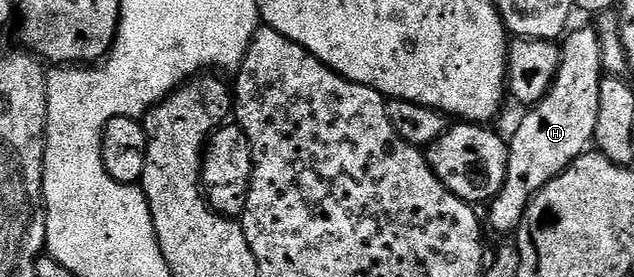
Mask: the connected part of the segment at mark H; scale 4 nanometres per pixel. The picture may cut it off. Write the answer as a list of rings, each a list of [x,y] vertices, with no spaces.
[[[573,29],[571,33],[563,39],[560,46],[560,67],[556,73],[554,84],[550,88],[550,92],[542,99],[538,105],[531,107],[527,111],[528,114],[516,126],[516,131],[513,132],[512,138],[508,142],[508,171],[506,172],[506,180],[502,184],[502,188],[498,192],[498,196],[492,199],[490,205],[487,207],[488,218],[486,214],[486,222],[493,226],[496,230],[509,230],[515,232],[520,228],[520,221],[524,219],[526,208],[532,203],[533,198],[546,188],[546,184],[550,184],[550,180],[554,180],[564,171],[567,166],[570,166],[574,160],[578,160],[586,151],[593,145],[594,142],[594,128],[598,128],[598,88],[600,87],[600,79],[605,73],[604,65],[602,64],[602,48],[600,47],[600,35],[595,29],[592,30],[576,30]]]

